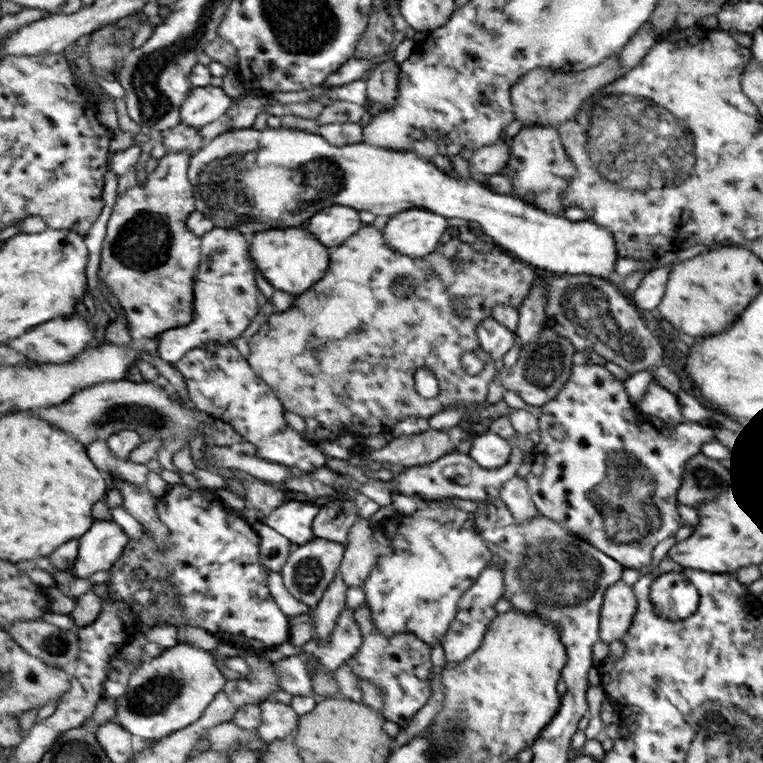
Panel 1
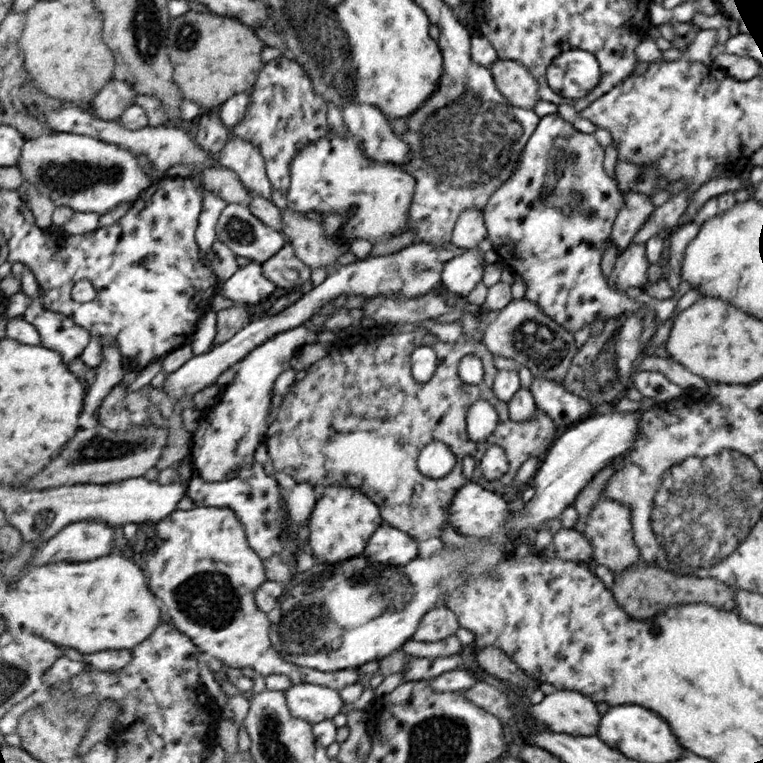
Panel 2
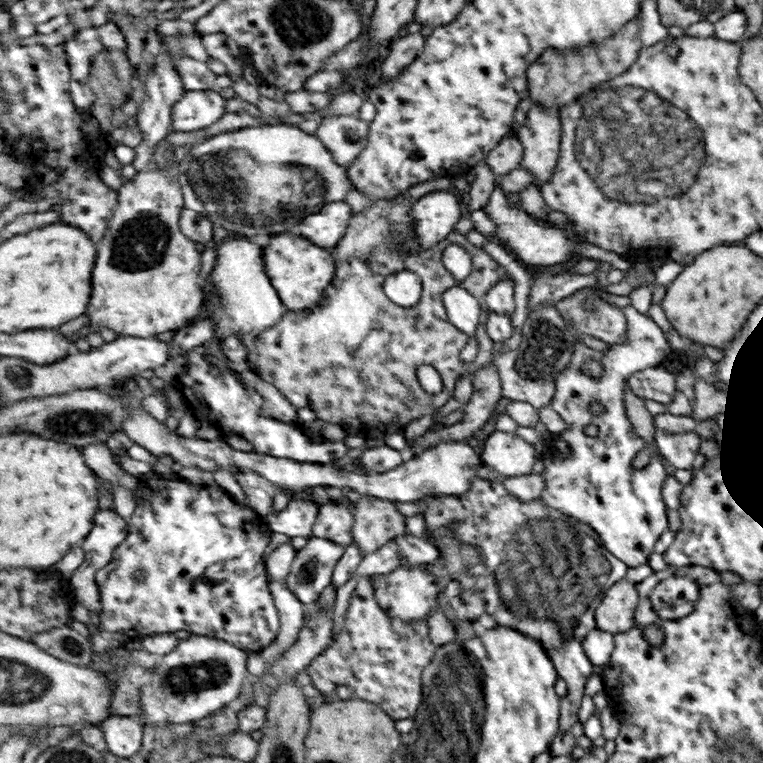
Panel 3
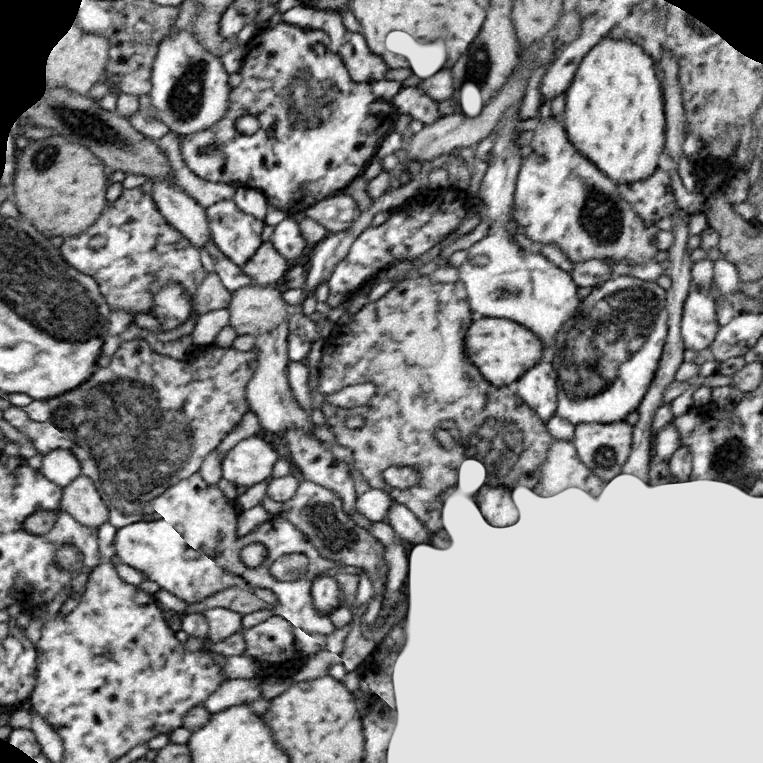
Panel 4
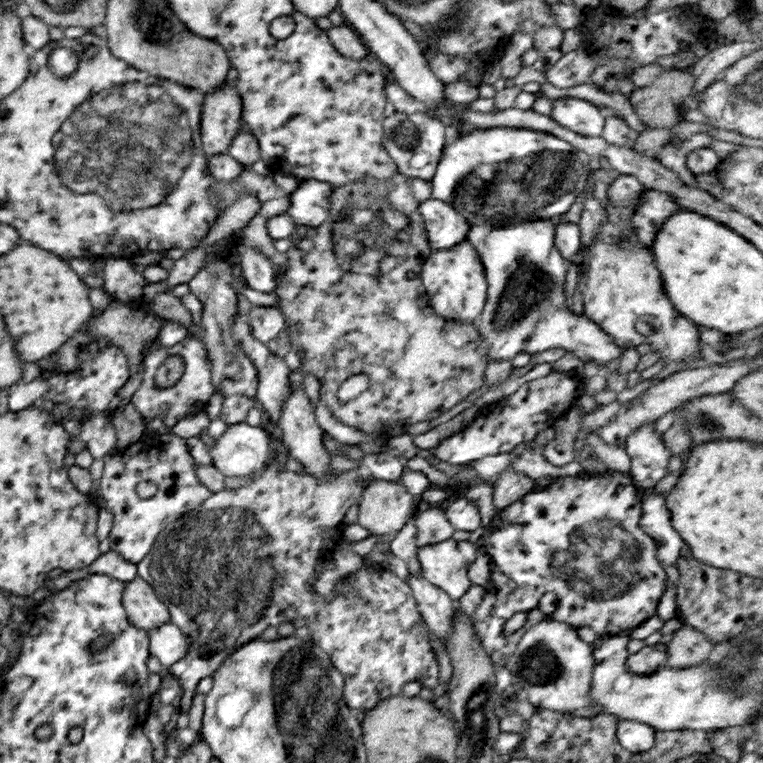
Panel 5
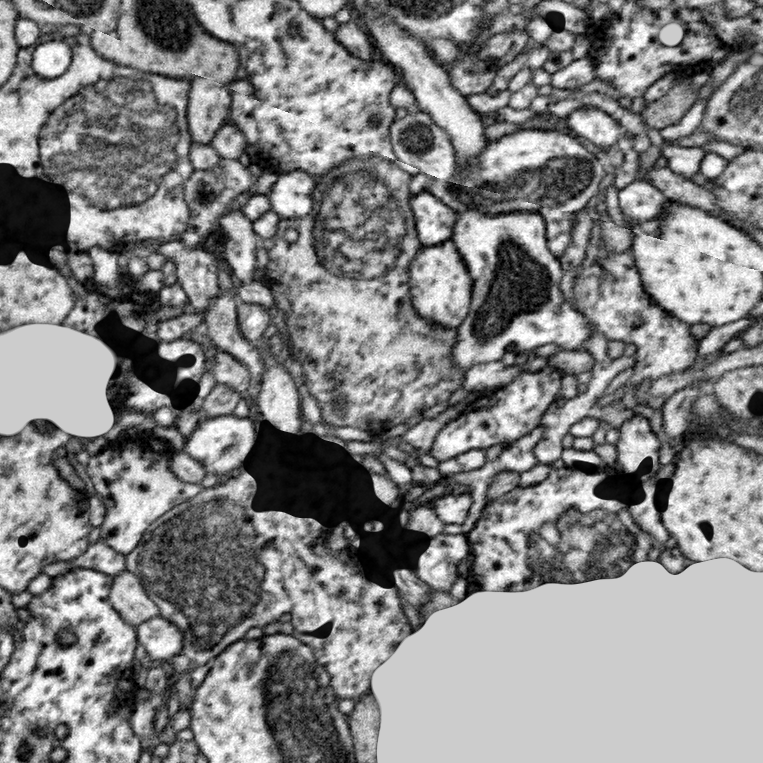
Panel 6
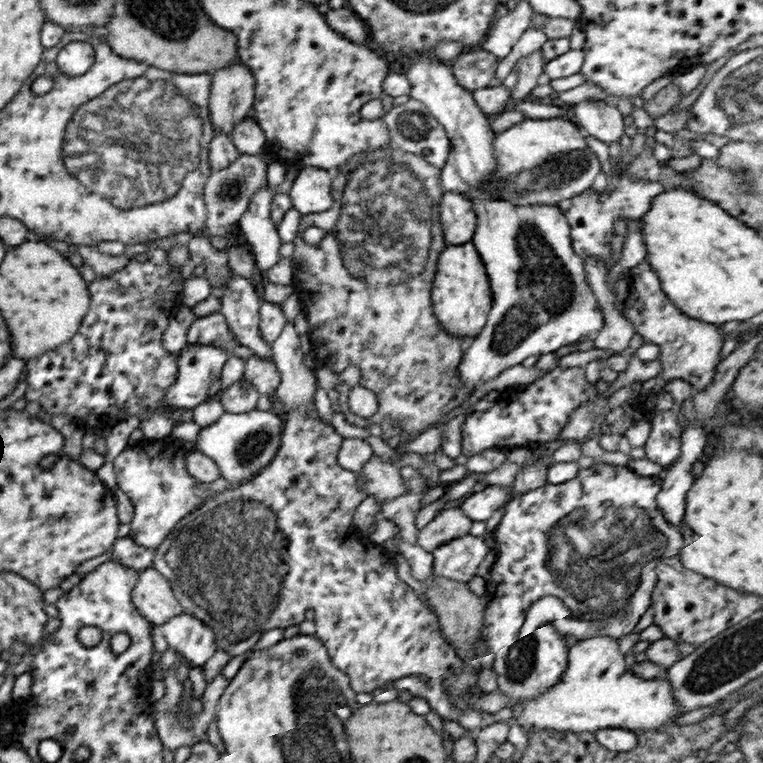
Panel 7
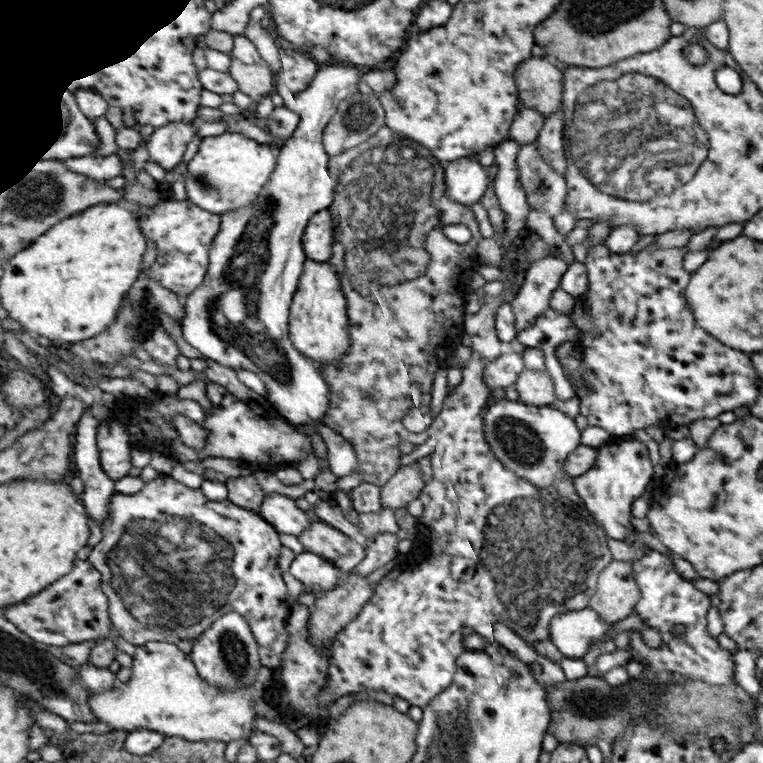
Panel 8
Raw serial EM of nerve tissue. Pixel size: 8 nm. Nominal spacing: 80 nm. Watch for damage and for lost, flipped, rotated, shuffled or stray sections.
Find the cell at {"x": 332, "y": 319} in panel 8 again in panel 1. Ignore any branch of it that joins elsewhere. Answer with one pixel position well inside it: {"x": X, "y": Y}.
{"x": 291, "y": 259}

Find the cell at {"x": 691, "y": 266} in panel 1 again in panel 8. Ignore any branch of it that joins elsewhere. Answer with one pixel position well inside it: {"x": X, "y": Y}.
{"x": 734, "y": 294}

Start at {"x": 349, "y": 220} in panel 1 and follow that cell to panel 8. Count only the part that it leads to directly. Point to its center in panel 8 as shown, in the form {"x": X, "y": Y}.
{"x": 319, "y": 239}

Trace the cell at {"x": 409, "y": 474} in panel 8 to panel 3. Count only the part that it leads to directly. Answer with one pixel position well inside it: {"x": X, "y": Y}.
{"x": 376, "y": 521}

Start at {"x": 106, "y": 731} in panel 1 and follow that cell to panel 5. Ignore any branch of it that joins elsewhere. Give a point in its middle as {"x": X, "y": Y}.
{"x": 633, "y": 737}

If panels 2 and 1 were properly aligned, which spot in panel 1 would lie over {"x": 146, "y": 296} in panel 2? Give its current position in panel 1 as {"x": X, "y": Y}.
{"x": 195, "y": 548}

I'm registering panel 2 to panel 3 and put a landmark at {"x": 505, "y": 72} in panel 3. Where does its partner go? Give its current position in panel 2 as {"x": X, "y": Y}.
{"x": 609, "y": 624}

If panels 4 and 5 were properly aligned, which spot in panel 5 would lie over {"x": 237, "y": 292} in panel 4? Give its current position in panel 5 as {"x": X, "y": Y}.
{"x": 394, "y": 539}

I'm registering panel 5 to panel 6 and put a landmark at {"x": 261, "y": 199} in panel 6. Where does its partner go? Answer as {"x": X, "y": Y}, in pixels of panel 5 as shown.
{"x": 273, "y": 204}

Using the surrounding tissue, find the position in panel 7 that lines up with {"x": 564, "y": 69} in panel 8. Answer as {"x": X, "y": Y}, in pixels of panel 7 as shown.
{"x": 206, "y": 74}

